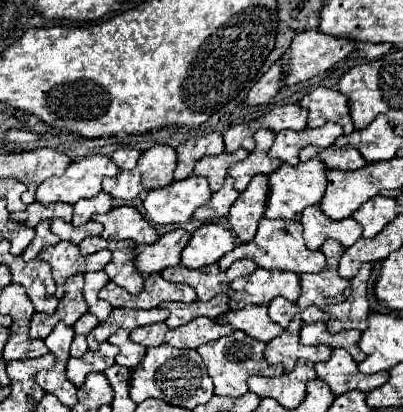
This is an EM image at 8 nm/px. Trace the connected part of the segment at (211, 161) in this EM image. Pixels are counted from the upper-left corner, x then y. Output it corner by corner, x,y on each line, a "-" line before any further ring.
237,150
233,154
217,154
217,156
203,156
197,164
195,164
195,174
197,176
205,176
209,180
209,188
211,192
217,192
221,186
223,186
223,180
227,176
227,168
233,164
233,162
239,162
239,160
245,160
249,156
247,150

